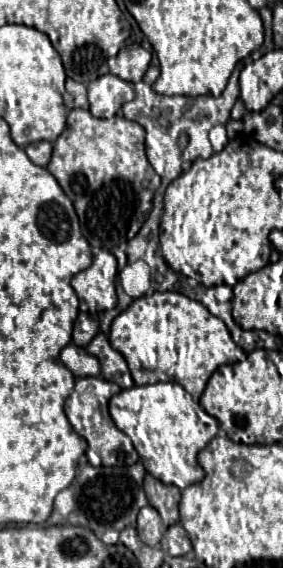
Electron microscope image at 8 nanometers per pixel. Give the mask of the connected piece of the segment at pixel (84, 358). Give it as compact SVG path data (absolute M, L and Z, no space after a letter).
M69 343L61 351L61 361L67 365L67 369L71 369L75 377L99 377L101 375L97 357L87 353L85 347L77 347L75 343Z

